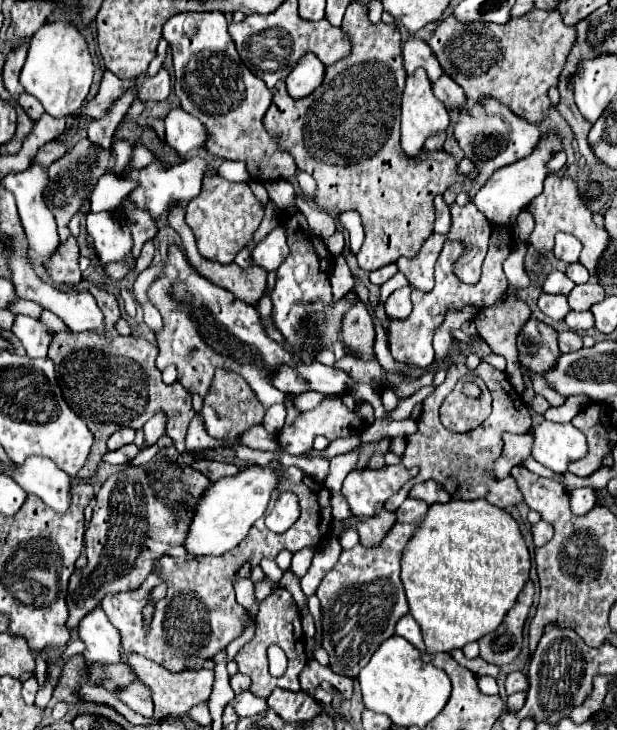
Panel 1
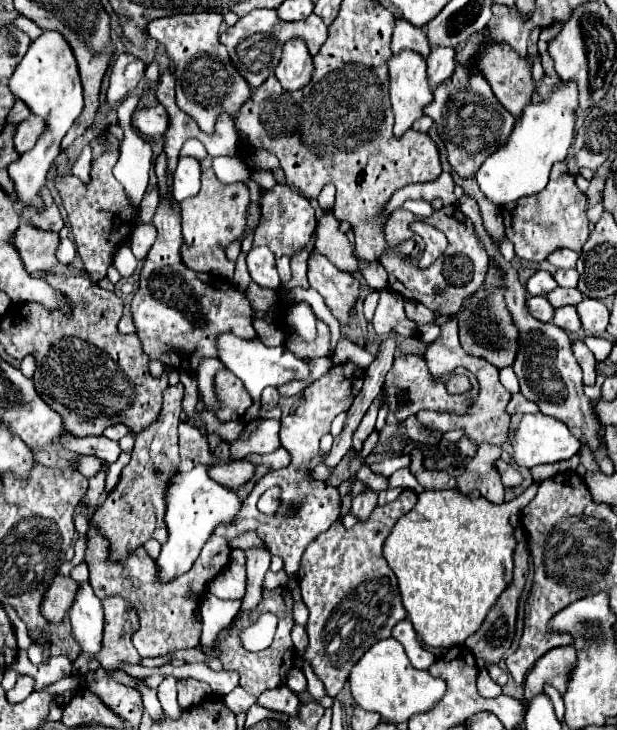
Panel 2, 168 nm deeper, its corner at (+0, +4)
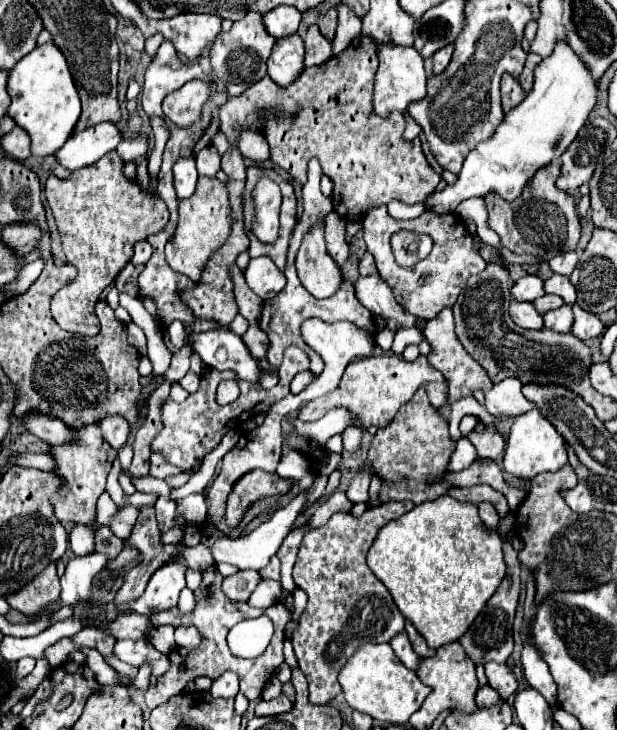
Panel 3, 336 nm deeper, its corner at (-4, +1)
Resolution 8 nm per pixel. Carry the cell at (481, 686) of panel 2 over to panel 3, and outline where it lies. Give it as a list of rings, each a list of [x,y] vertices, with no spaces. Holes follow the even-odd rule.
[[[485,685],[485,687],[481,687],[481,689],[477,691],[477,705],[479,705],[481,709],[493,707],[493,705],[497,705],[497,703],[501,703],[501,695],[499,695],[495,689],[491,689],[489,685]]]

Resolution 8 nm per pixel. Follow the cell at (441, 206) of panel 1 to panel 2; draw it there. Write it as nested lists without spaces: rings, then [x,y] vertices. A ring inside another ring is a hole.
[[[405,200],[403,202],[405,210],[411,210],[417,218],[429,218],[429,214],[433,214],[433,206],[427,200]]]

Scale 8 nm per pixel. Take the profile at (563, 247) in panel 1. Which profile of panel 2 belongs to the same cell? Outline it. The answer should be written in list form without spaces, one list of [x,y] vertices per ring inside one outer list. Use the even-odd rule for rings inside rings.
[[[557,250],[557,252],[553,252],[553,254],[549,254],[549,262],[555,266],[555,268],[575,268],[575,264],[577,264],[577,258],[579,258],[579,254],[577,252],[573,252],[573,250]]]

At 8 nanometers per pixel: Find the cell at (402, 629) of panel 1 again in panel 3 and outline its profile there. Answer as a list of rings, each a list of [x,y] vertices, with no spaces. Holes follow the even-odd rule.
[[[403,631],[403,633],[399,633],[397,637],[393,637],[391,647],[393,647],[395,655],[403,661],[403,665],[407,665],[409,669],[417,669],[417,661],[421,661],[421,657],[413,651],[411,641],[409,641],[409,637],[407,637],[407,633],[405,633],[405,631]]]

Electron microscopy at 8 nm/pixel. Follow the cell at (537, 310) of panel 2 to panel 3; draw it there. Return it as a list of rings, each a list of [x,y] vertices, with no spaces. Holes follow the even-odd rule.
[[[513,301],[509,307],[509,313],[519,327],[525,327],[525,329],[543,329],[545,327],[543,315],[537,313],[537,309],[533,309],[533,303]]]

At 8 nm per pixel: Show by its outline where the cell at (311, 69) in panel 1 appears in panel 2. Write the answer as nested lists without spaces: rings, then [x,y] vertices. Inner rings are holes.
[[[291,38],[283,44],[281,60],[275,68],[275,76],[285,90],[299,90],[309,82],[313,70],[313,58],[301,38]]]

